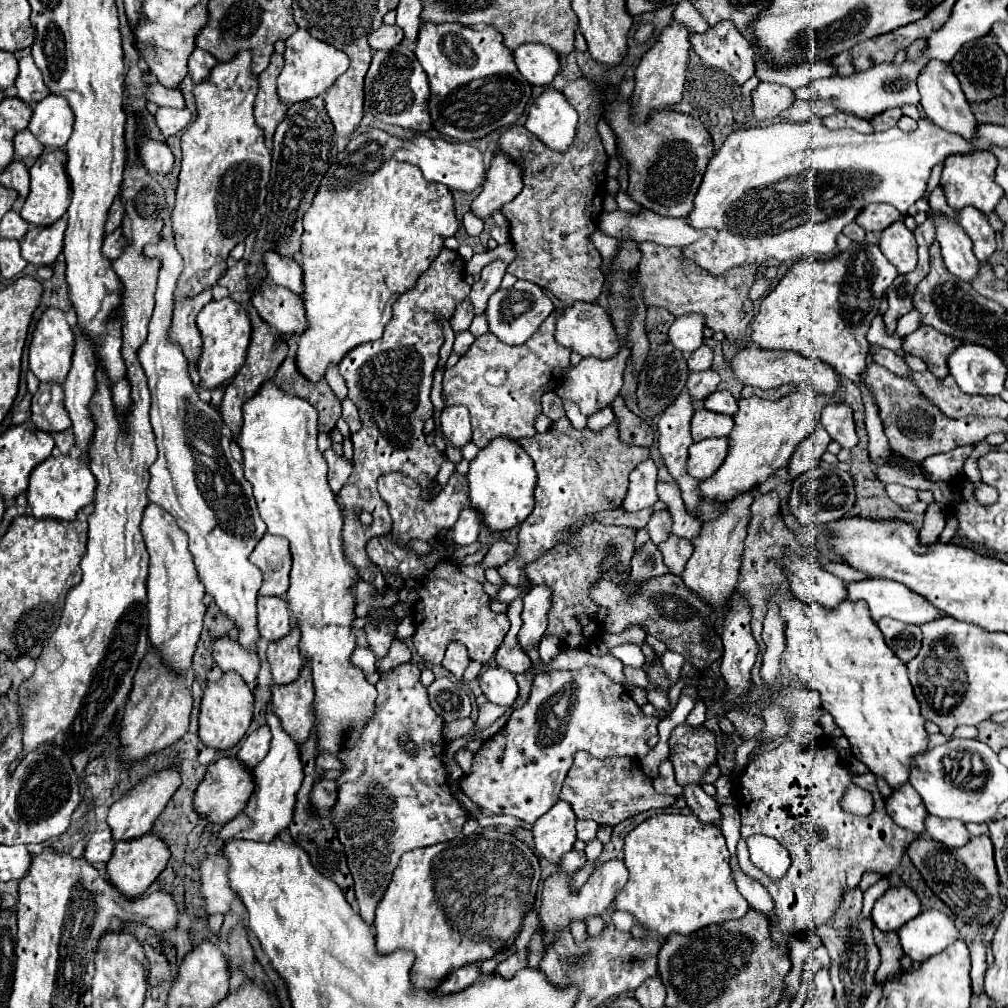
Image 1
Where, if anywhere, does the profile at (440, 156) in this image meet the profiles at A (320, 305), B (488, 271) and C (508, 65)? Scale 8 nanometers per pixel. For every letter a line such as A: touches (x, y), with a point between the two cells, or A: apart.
A: touches (419, 169)
B: apart
C: touches (455, 140)

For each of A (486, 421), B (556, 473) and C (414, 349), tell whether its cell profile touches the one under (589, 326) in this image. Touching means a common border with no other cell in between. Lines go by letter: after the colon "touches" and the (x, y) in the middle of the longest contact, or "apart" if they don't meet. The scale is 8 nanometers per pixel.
A: touches (555, 336)
B: apart
C: apart

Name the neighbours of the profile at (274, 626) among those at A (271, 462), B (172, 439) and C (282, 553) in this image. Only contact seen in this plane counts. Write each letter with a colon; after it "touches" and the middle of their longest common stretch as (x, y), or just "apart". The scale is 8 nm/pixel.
A: touches (289, 608)
B: touches (256, 617)
C: touches (272, 595)

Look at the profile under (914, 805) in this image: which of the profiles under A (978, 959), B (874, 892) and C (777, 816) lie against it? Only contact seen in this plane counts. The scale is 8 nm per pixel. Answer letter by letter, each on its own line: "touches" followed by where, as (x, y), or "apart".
A: apart
B: apart
C: touches (896, 823)

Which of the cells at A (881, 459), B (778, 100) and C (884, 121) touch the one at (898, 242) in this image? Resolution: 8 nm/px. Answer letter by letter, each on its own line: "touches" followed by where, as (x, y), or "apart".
A: touches (888, 259)
B: apart
C: apart

